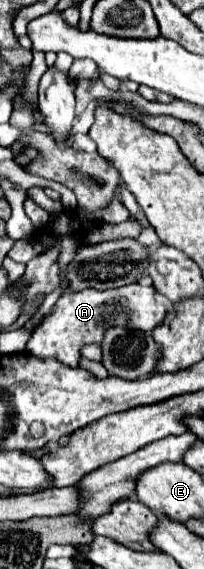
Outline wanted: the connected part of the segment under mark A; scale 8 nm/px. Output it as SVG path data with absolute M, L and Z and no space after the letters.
M128 284L122 288L110 290L82 290L82 292L64 292L54 306L54 312L44 316L44 320L36 326L32 338L28 340L26 350L36 358L56 358L66 366L78 366L80 348L84 344L100 344L100 338L112 322L124 322L132 328L152 332L164 318L166 308L156 304L154 288Z

